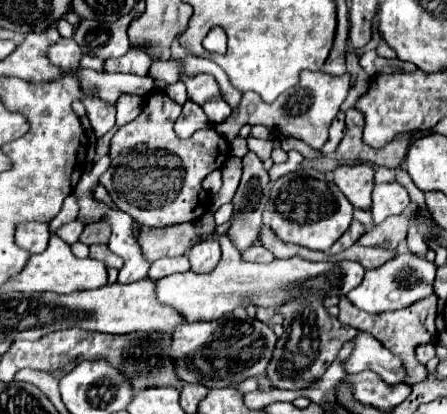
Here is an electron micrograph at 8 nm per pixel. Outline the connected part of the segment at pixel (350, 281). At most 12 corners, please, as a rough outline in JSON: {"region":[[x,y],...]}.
{"region":[[225,234],[209,274],[159,278],[185,322],[343,296],[359,262],[245,262]]}

